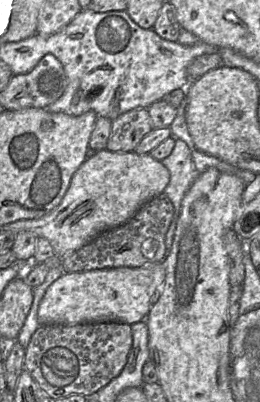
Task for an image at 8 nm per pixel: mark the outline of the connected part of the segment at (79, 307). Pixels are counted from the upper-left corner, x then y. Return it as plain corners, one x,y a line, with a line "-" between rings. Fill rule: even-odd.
164,262
141,267
117,267
83,272
65,272
47,289
38,307
41,325
76,325
121,322
132,325
145,320
164,283

